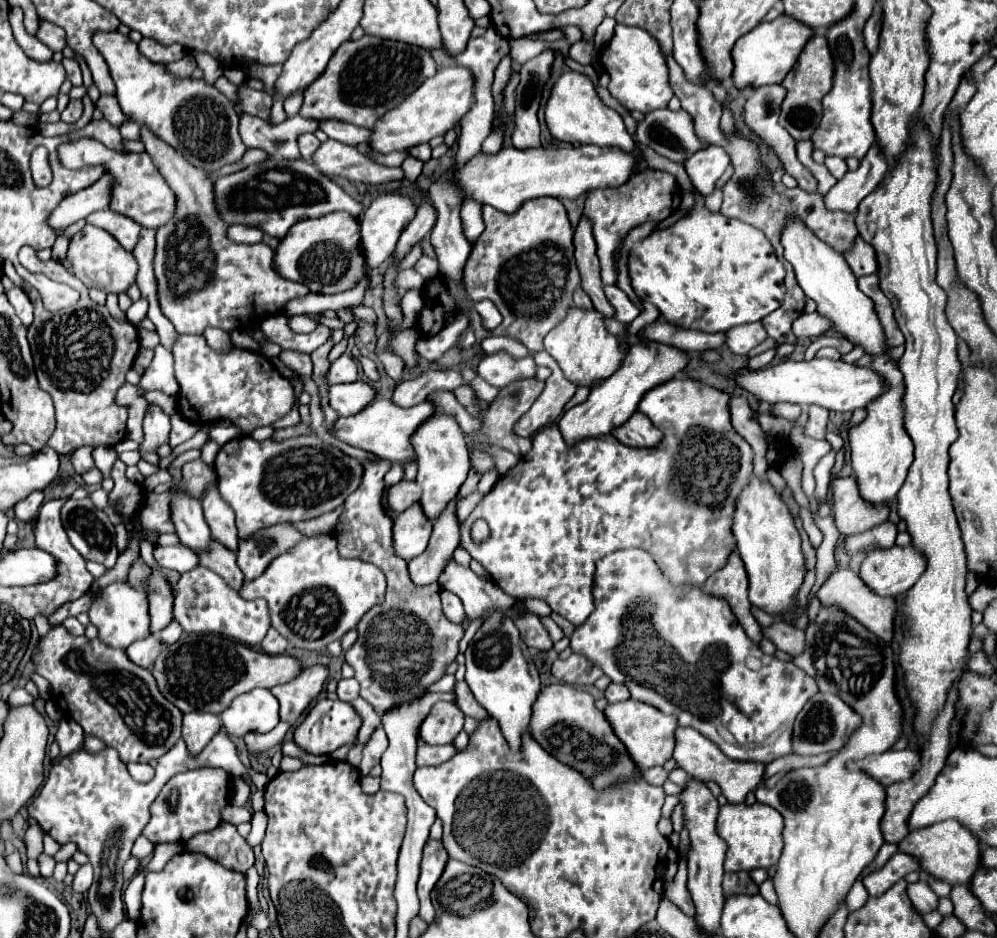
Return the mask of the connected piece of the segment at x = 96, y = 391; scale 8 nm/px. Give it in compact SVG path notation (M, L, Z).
M24 246L18 252L18 260L20 264L30 270L30 272L40 272L46 274L48 278L56 280L56 282L64 282L70 284L72 288L76 288L80 292L80 302L78 308L68 308L68 314L50 314L44 308L36 308L36 316L32 326L28 328L28 342L32 348L32 356L34 356L34 364L36 364L36 376L40 386L52 396L54 400L54 408L56 408L56 430L48 440L48 446L54 448L58 454L72 454L76 448L92 444L92 446L114 446L118 442L124 440L126 436L126 420L128 420L128 410L118 406L114 402L116 390L126 382L126 372L132 368L132 362L140 350L140 340L138 340L138 328L132 326L130 322L118 322L112 318L112 314L108 312L106 306L100 304L92 304L90 296L88 296L88 288L76 280L72 274L68 276L68 272L64 270L64 266L56 260L40 260L36 256L36 250L30 246Z

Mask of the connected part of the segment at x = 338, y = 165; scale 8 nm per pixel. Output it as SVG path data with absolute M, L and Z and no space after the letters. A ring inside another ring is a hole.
M332 138L320 144L312 160L324 176L340 174L340 178L348 178L350 182L384 184L392 180L404 180L402 168L380 166L378 162L360 154L354 146L342 144Z

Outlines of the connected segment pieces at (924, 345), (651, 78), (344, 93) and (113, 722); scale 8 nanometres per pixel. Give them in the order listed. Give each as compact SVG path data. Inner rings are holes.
M920 118L912 124L912 132L912 150L908 150L896 166L890 168L882 184L860 202L856 226L858 234L876 248L880 286L892 300L894 318L906 338L906 352L898 368L904 374L904 428L914 444L914 462L896 502L898 516L906 522L912 546L926 558L926 570L904 596L902 616L906 632L898 662L904 670L906 692L916 710L914 732L926 740L950 688L966 668L972 608L964 592L968 574L964 544L948 496L948 450L958 438L952 394L962 364L956 356L958 336L944 314L946 292L936 284L938 248L930 218L930 200L936 188L932 136Z
M616 24L612 40L600 50L600 64L610 74L610 94L628 110L648 114L652 110L666 108L668 100L674 96L668 84L668 64L664 50L660 48L658 40L654 40L646 30L638 26Z
M368 34L356 42L348 40L336 50L324 76L304 92L300 116L318 122L334 118L360 128L372 128L384 112L396 108L404 96L410 96L426 78L434 76L436 70L432 54L424 48Z
M58 624L50 626L50 632L38 640L32 662L36 672L50 682L50 696L58 708L64 708L86 734L114 748L122 762L154 762L180 738L182 712L162 696L156 678L130 662L124 650L108 648L86 636L72 636ZM172 732L174 742L168 742Z

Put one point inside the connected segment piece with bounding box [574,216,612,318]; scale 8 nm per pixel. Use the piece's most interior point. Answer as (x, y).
(584, 242)

